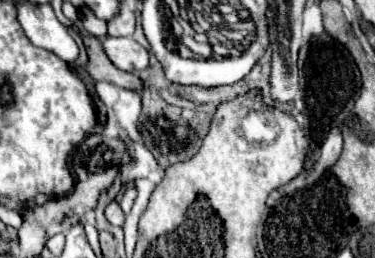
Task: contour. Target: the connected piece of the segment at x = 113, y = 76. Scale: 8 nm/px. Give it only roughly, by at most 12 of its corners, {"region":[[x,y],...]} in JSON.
{"region":[[82,35],[88,63],[94,81],[122,89],[142,89],[134,73],[114,67],[98,37]]}

